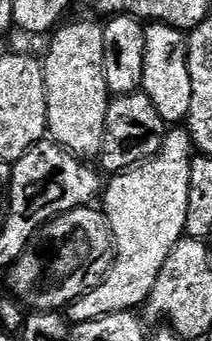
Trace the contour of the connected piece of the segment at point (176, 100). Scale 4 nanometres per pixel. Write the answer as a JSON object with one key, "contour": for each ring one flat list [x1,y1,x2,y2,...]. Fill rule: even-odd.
{"contour":[[150,23,146,25,144,39,144,75,141,92,152,99,156,111,160,111,160,119,168,123,182,123,189,118,192,107,192,75,188,55,190,46,183,30,173,29,167,25]]}

